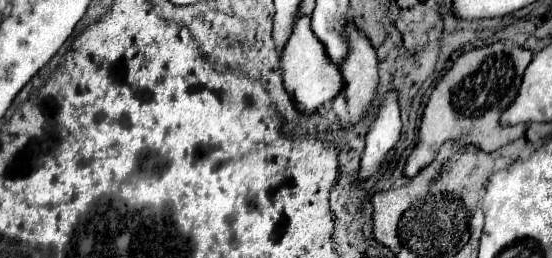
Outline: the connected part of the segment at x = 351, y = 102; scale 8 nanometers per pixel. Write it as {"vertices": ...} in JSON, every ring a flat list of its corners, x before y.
{"vertices":[[351,24,351,28,347,28,347,38,349,38,349,56,347,60,339,66,343,72,343,90,339,92,339,96,333,100,331,108,339,118,341,128,349,128,355,126,357,122,361,122,365,118,365,114,369,112,369,106,377,94,377,86,379,86,379,70,377,70,377,54,371,48,369,40]]}

